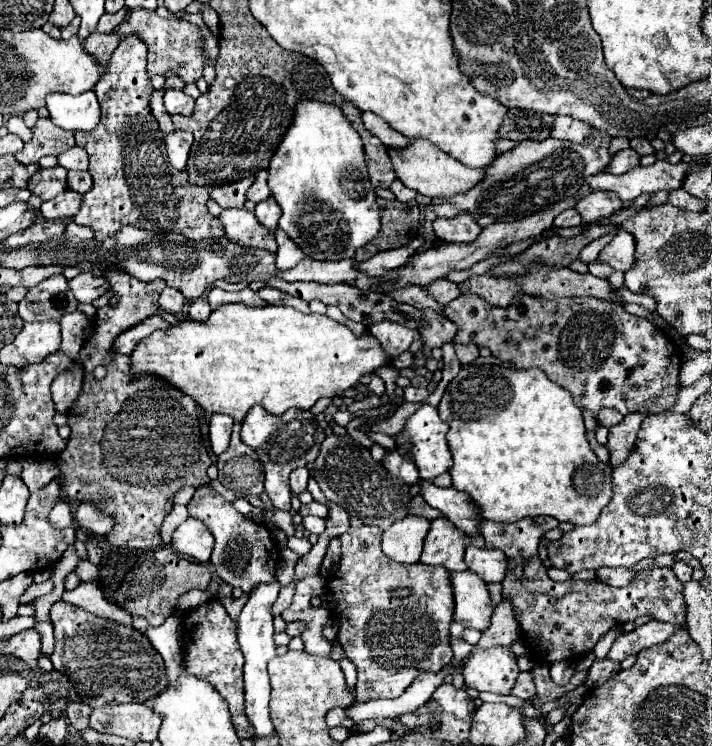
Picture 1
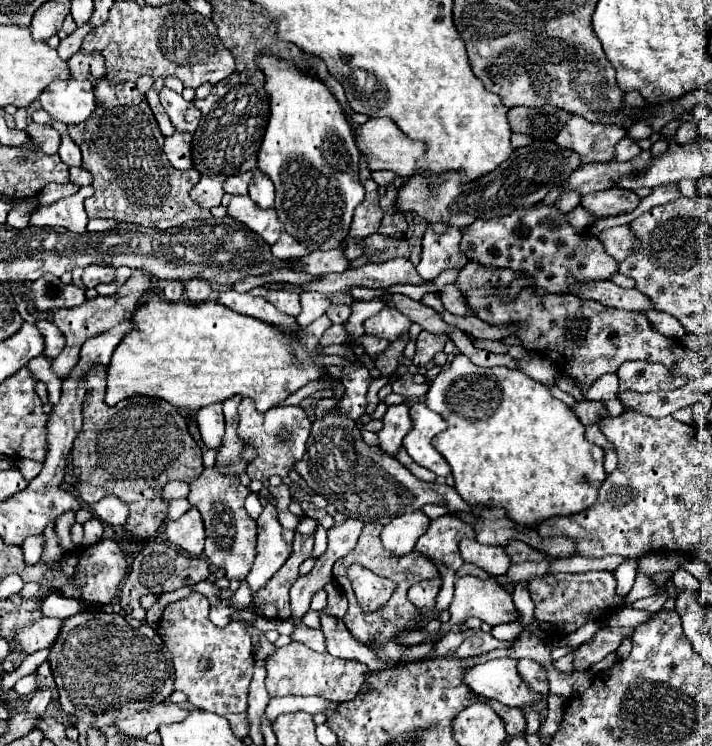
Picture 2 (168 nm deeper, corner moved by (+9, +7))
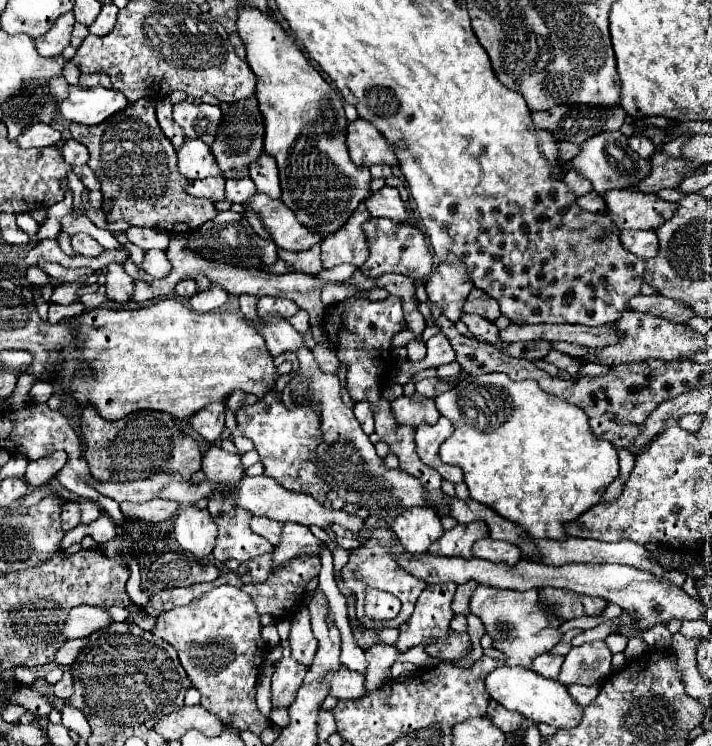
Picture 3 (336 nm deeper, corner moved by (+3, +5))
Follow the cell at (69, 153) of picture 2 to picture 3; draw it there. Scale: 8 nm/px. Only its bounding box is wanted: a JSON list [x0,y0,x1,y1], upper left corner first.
[63,139,89,165]

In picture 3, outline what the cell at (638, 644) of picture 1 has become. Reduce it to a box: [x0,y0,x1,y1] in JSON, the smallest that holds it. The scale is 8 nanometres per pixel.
[557,641,611,685]

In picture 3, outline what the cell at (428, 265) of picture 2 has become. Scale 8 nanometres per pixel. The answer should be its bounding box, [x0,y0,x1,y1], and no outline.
[425,259,473,323]

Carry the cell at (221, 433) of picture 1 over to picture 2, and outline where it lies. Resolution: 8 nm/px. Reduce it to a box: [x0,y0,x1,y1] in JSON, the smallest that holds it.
[197,405,225,449]

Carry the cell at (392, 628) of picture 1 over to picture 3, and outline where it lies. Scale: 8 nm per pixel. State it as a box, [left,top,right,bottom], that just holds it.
[341,539,427,629]

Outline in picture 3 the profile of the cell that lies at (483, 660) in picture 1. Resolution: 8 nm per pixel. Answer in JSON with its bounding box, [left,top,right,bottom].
[485,665,583,729]

